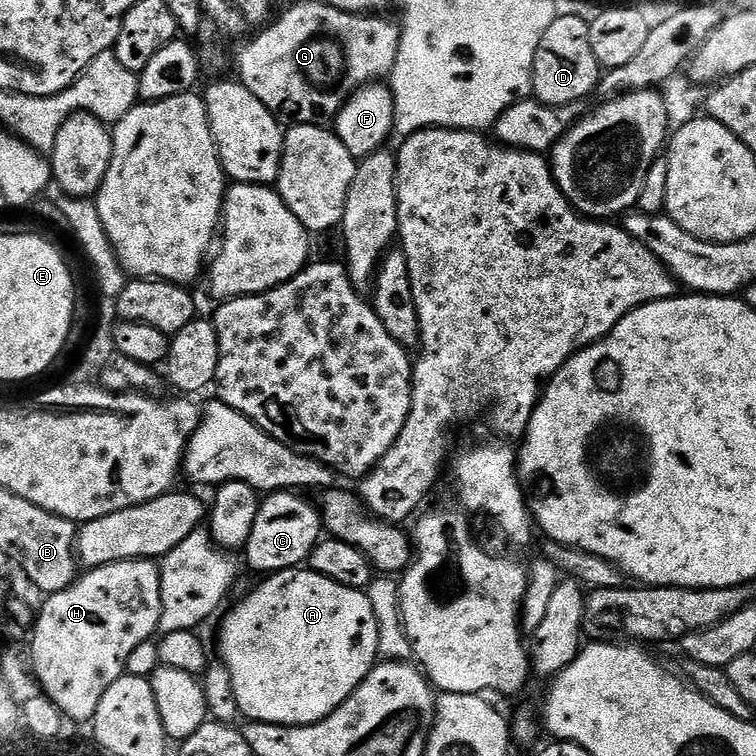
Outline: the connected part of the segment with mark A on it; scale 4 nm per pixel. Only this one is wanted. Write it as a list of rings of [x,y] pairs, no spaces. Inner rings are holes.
[[[308,566],[298,568],[287,568],[281,572],[273,572],[265,575],[264,580],[245,600],[240,600],[232,609],[229,607],[223,613],[224,621],[220,624],[220,656],[219,659],[230,672],[230,682],[234,684],[234,698],[238,698],[241,717],[249,721],[257,720],[267,724],[285,724],[287,728],[301,728],[303,724],[317,724],[319,720],[324,720],[350,694],[354,694],[356,687],[370,675],[372,669],[378,663],[380,651],[378,650],[378,618],[374,618],[374,606],[370,602],[367,591],[358,588],[348,588],[340,585],[318,572],[313,572]]]

